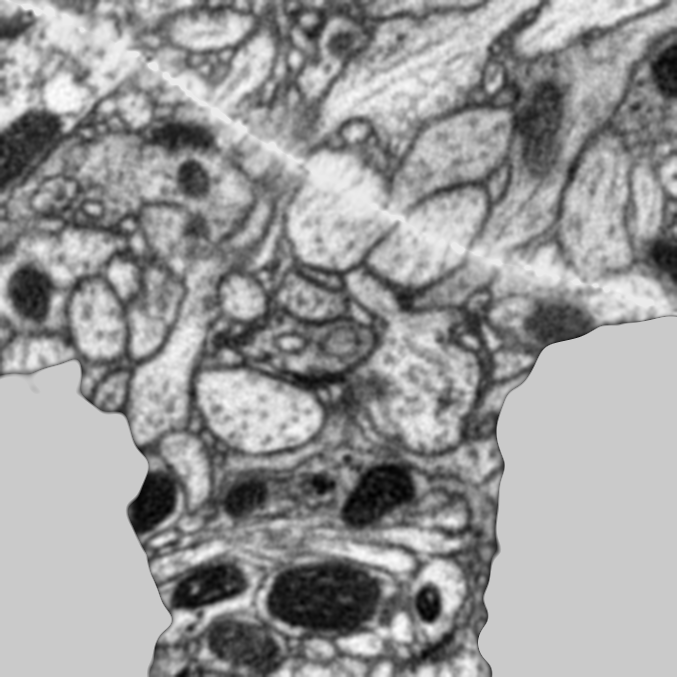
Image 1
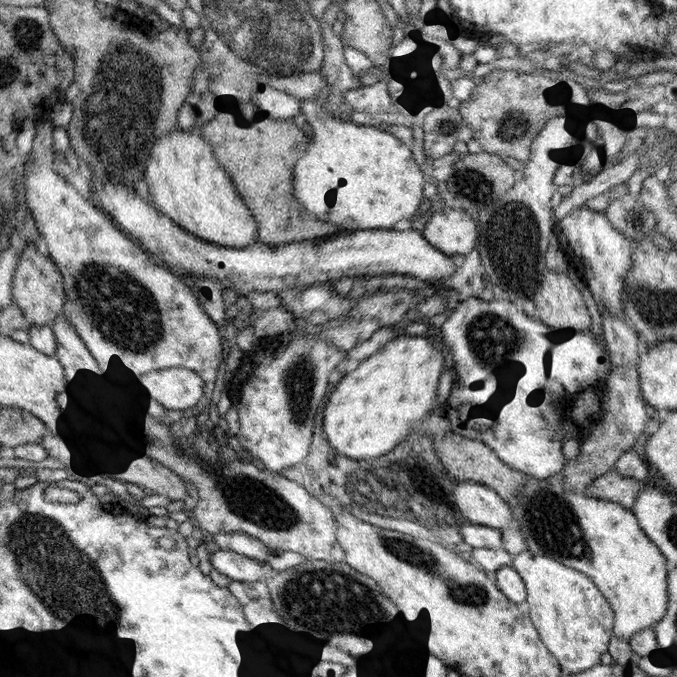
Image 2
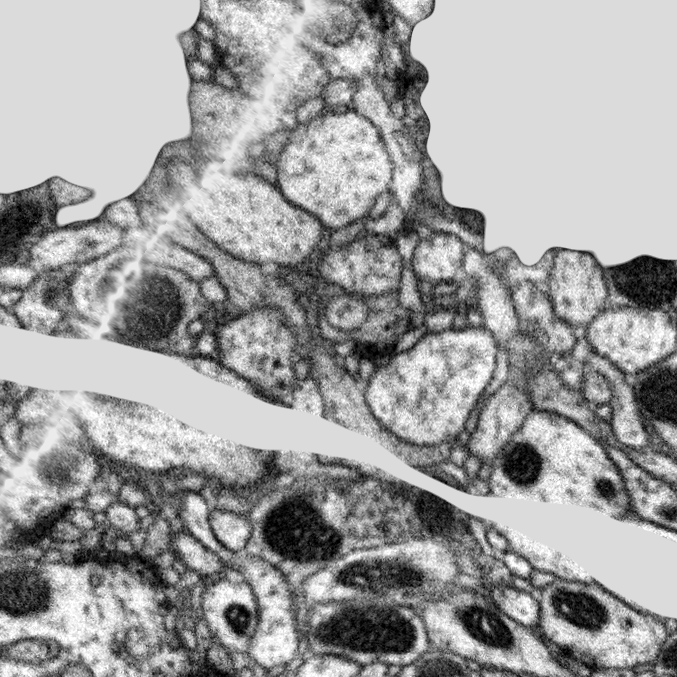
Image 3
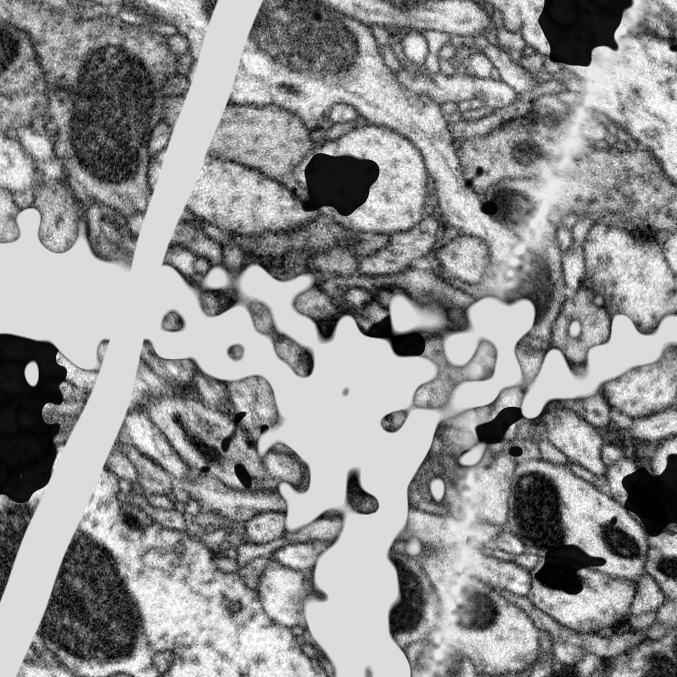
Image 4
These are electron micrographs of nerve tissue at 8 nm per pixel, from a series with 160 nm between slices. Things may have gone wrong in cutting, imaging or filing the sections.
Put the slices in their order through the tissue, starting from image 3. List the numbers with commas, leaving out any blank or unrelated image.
3, 1, 4, 2

